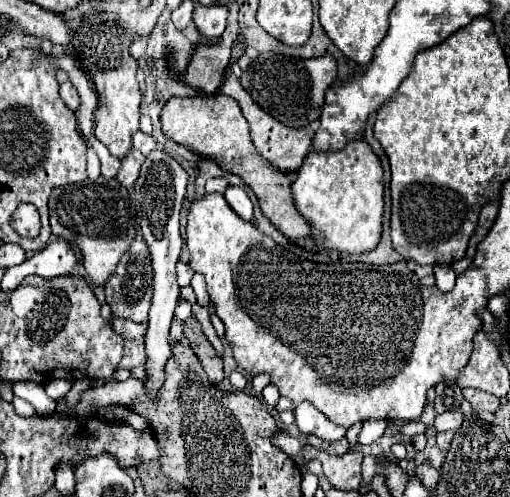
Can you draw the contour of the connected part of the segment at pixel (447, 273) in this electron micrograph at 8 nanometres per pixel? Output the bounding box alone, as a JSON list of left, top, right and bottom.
[435,266,455,292]

